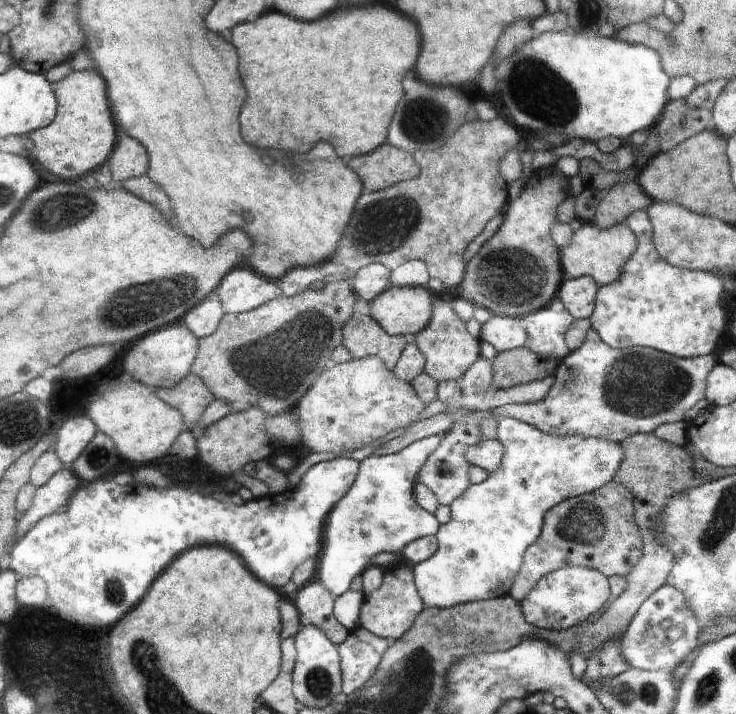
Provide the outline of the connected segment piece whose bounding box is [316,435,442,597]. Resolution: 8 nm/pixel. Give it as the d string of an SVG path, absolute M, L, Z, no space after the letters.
M433 435L415 441L400 453L388 456L374 455L360 463L361 474L358 474L358 482L354 482L349 494L346 494L346 497L342 498L337 506L334 506L333 513L326 520L322 555L318 559L316 579L327 590L330 590L330 594L334 597L340 597L343 593L348 592L354 580L372 565L372 558L377 554L382 554L382 552L402 554L406 546L420 538L436 535L437 531L441 529L436 518L422 508L417 500L414 500L414 484L416 484L416 478L419 478L418 472L425 464L426 458L438 448L441 438Z

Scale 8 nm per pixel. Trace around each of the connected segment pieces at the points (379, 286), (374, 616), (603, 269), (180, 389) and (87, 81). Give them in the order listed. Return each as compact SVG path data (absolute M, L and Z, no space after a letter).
M379 263L366 266L354 272L353 292L362 300L370 303L390 288L389 274L389 268Z
M403 560L395 565L392 572L383 574L383 582L378 590L366 596L361 607L360 626L378 637L391 642L397 641L413 627L413 623L425 608L424 600L417 591L416 580L413 579L412 566Z
M586 223L573 232L571 244L562 250L562 267L568 278L591 277L601 288L620 279L622 268L636 252L637 241L634 232L625 224L615 225L612 229L601 229L594 223Z
M196 374L186 378L179 386L172 389L158 389L159 395L172 407L182 410L189 430L198 428L197 423L215 400L209 387Z
M72 70L68 76L57 82L56 90L60 112L58 122L38 129L30 134L38 148L38 160L54 174L76 180L76 176L84 176L92 170L96 171L110 161L116 144L118 144L118 128L114 124L108 100L108 86L102 74L88 70L80 72Z

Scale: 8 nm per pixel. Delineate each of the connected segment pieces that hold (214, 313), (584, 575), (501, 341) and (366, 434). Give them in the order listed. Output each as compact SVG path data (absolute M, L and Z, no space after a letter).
M209 297L194 308L184 319L184 323L200 338L211 336L225 316L222 304L215 297Z
M568 566L546 574L520 603L526 620L542 629L566 629L596 614L610 598L606 575L589 567Z
M493 315L482 325L480 337L490 343L498 353L514 351L527 345L527 335L522 320Z
M370 355L336 363L317 379L296 407L302 428L302 445L310 452L354 450L380 440L396 428L413 425L427 404L404 379L398 379L380 358Z

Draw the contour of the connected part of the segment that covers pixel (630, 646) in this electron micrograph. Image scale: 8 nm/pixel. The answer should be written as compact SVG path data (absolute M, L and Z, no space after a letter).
M666 583L641 607L619 638L619 646L622 657L631 669L672 673L697 648L701 632L687 597Z

